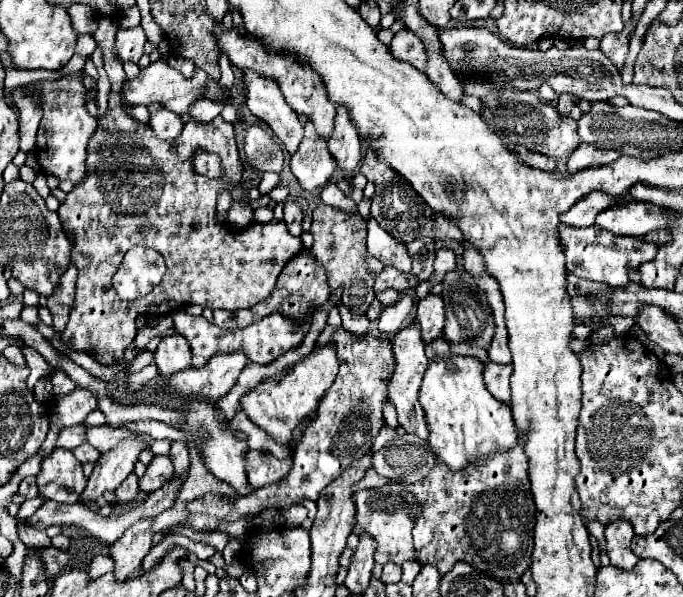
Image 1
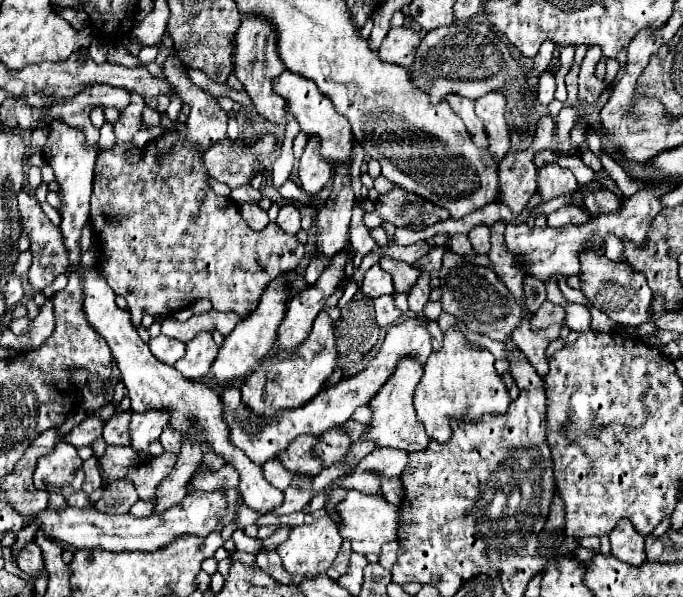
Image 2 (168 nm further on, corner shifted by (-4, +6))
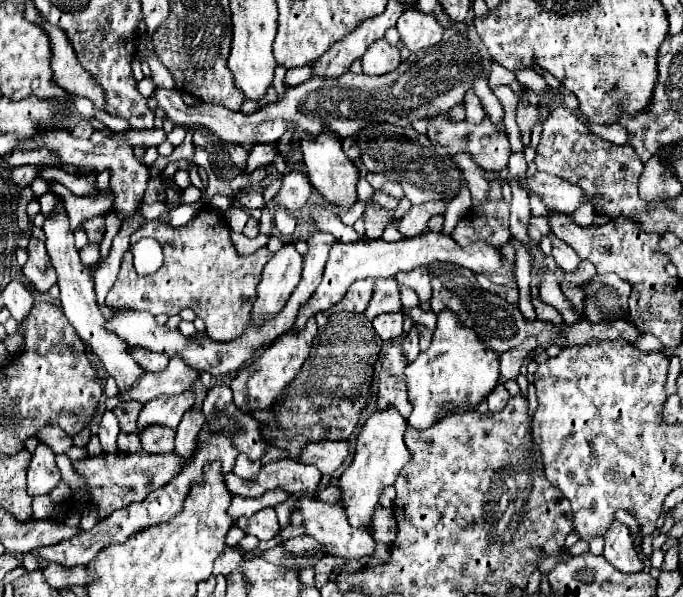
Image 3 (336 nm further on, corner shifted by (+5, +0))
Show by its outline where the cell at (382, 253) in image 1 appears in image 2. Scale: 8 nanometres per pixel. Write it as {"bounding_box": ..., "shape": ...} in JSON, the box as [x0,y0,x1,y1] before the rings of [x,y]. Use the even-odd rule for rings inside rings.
{"bounding_box":[380,256,418,292],"shape":[[[382,256],[380,258],[380,266],[392,274],[392,280],[394,280],[394,286],[396,286],[396,292],[408,292],[408,288],[416,282],[418,278],[418,270],[404,262],[404,260],[396,260],[392,256]]]}

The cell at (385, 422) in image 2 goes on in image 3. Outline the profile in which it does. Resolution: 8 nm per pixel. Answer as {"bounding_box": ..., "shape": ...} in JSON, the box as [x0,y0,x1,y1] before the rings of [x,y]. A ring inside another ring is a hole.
{"bounding_box":[339,408,411,530],"shape":[[[393,408],[375,412],[361,428],[359,438],[357,438],[357,454],[355,454],[351,466],[339,478],[341,506],[345,508],[347,520],[351,526],[361,526],[361,528],[371,530],[373,512],[379,504],[379,496],[381,496],[383,488],[395,484],[401,468],[411,460],[411,456],[403,444],[405,430],[407,430],[407,422]]]}

